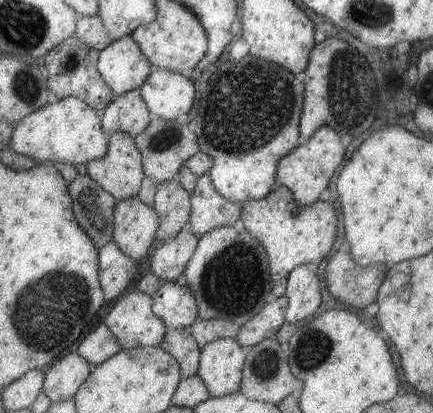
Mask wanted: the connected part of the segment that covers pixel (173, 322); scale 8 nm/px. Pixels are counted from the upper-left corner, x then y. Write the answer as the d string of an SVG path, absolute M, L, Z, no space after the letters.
M162 282L150 298L153 315L167 327L187 327L198 318L196 301L187 285Z

